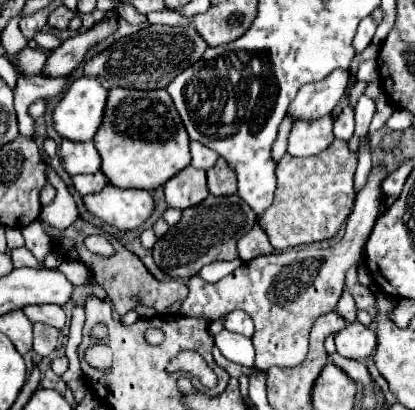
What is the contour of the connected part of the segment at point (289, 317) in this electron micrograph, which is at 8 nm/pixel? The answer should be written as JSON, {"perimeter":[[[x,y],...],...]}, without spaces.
{"perimeter":[[[372,167],[366,185],[360,189],[354,209],[346,221],[346,233],[340,243],[330,249],[304,247],[288,249],[284,253],[260,255],[242,263],[236,271],[220,279],[218,283],[206,283],[200,277],[188,281],[188,297],[180,305],[180,315],[202,317],[206,321],[216,321],[230,311],[242,309],[254,321],[255,332],[252,343],[255,349],[254,366],[262,371],[280,365],[294,367],[300,365],[308,353],[308,335],[314,321],[336,309],[336,303],[344,291],[346,271],[356,265],[364,255],[364,243],[372,233],[374,221],[382,211],[382,181],[388,177],[386,167]]]}

